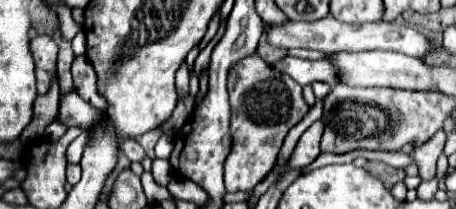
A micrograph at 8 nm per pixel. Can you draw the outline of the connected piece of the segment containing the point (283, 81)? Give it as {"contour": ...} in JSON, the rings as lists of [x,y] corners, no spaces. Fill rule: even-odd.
{"contour":[[[257,52],[233,64],[227,76],[227,90],[233,112],[233,148],[225,162],[225,188],[227,192],[253,190],[255,184],[259,184],[275,166],[277,154],[289,132],[289,112],[291,126],[295,126],[309,112],[309,106],[305,104],[301,86],[285,72],[271,68]]]}

